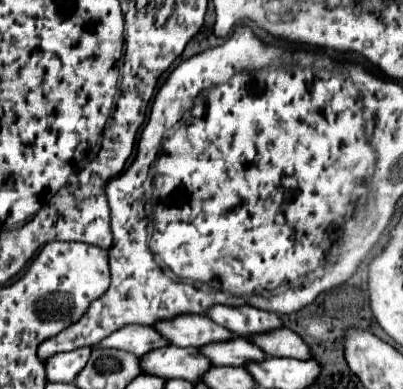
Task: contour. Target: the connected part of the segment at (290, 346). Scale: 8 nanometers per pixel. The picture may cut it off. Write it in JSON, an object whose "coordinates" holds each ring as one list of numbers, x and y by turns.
{"coordinates":[[285,328,285,330,273,330,273,334,257,334,257,338,249,338,257,346,261,346,269,356,279,356,279,358,297,358,297,360,309,360,311,358,311,348,305,344,305,340]]}

